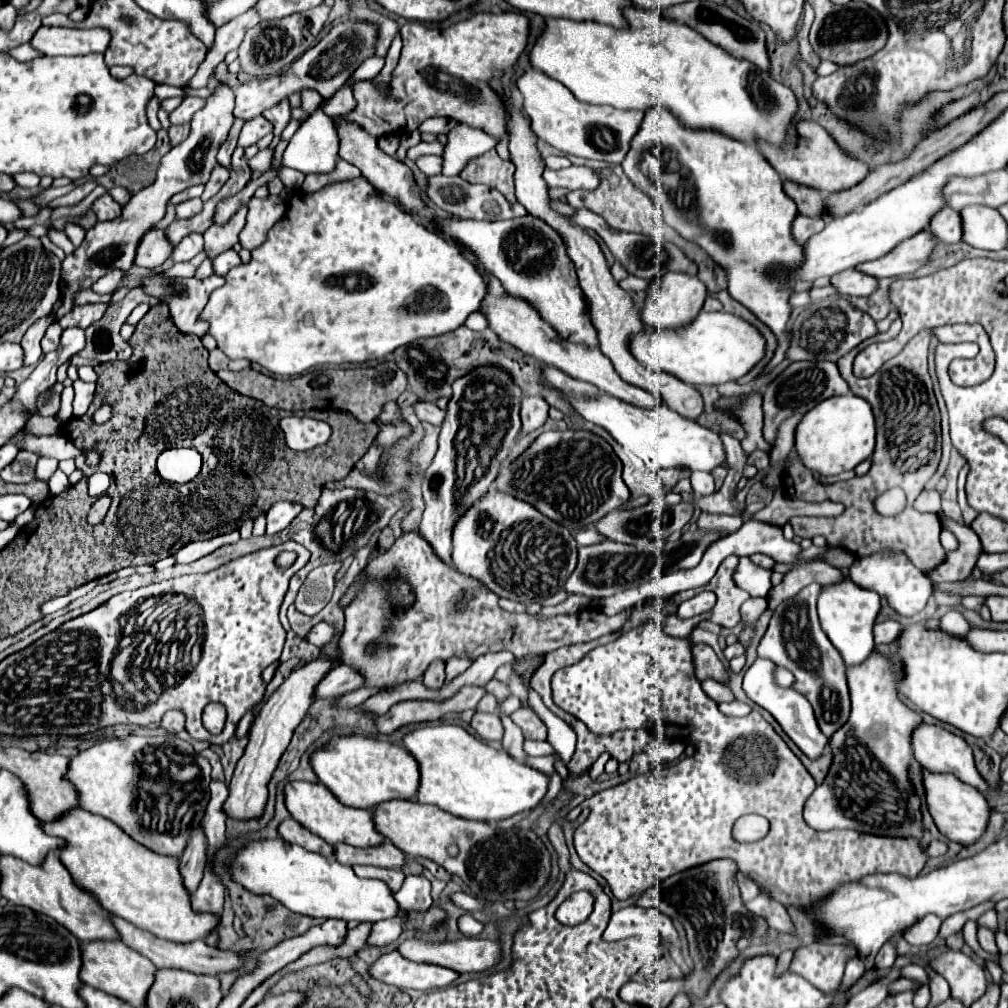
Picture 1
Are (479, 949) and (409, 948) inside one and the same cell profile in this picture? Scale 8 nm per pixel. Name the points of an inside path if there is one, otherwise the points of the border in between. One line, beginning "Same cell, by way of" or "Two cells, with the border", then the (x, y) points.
Same cell, by way of (444, 950)

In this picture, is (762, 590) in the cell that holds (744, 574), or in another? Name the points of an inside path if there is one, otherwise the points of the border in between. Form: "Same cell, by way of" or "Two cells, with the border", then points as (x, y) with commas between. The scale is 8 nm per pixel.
Same cell, by way of (753, 581)

